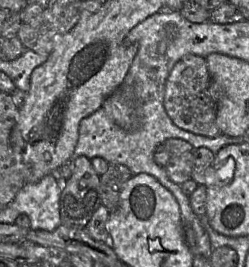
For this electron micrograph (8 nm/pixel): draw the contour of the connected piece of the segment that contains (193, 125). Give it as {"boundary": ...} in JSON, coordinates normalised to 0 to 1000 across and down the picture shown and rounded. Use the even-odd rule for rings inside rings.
{"boundary":[[[751,202],[695,247],[663,311],[655,390],[671,431],[711,476],[831,513],[871,513],[888,502],[867,461],[867,382],[843,360],[839,318],[843,277],[823,217]]]}

